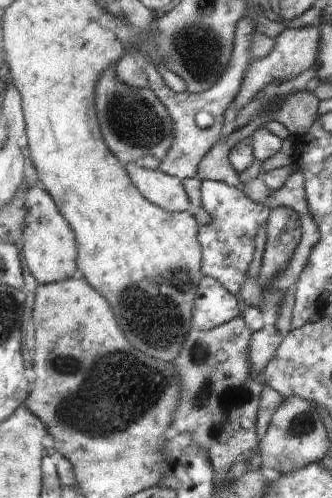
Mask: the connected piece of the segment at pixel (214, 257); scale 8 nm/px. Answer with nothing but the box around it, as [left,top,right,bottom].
[198,180,271,295]

